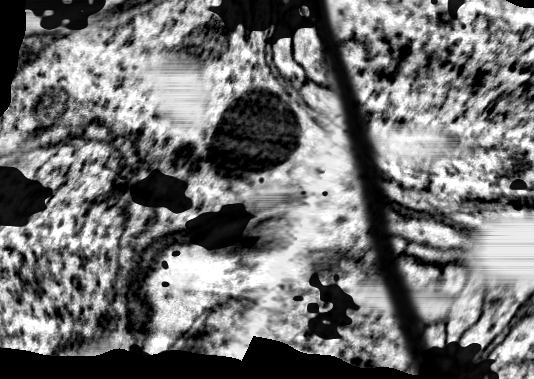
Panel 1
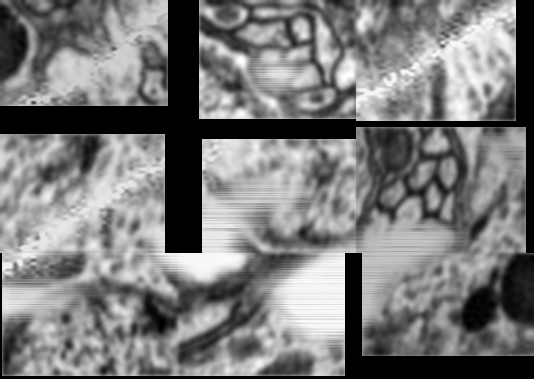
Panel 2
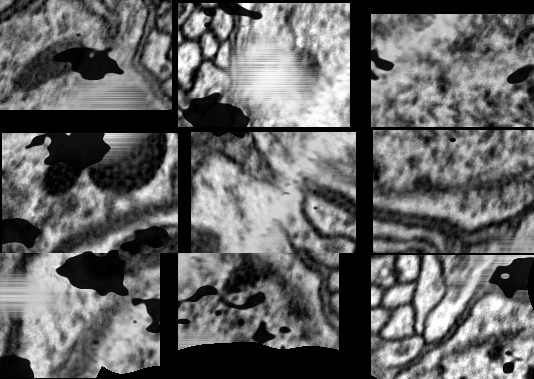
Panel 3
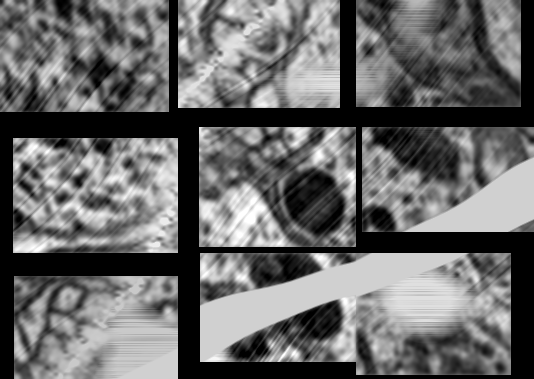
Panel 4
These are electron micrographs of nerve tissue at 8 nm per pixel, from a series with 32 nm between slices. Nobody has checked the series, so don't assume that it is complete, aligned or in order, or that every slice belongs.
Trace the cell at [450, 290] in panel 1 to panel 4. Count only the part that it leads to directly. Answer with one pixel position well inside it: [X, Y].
[67, 296]

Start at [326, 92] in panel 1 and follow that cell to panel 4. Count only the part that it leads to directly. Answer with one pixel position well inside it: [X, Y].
[273, 150]

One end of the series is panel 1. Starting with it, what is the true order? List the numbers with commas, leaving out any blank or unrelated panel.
1, 3, 2, 4

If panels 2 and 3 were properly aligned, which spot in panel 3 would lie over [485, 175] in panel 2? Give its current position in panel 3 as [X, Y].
[258, 28]

